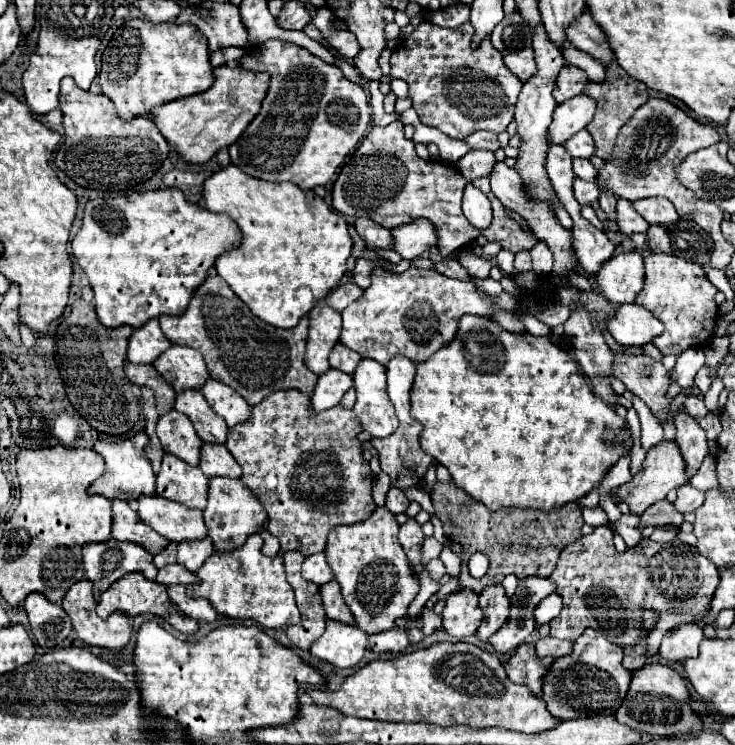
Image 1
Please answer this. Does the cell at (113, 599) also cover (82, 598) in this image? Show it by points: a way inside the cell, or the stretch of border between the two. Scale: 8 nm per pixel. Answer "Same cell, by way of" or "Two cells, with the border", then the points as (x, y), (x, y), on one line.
Two cells, with the border (97, 596), (97, 613), (99, 617), (107, 618), (111, 613), (115, 612), (126, 613), (127, 615), (129, 615), (129, 617), (131, 617)

